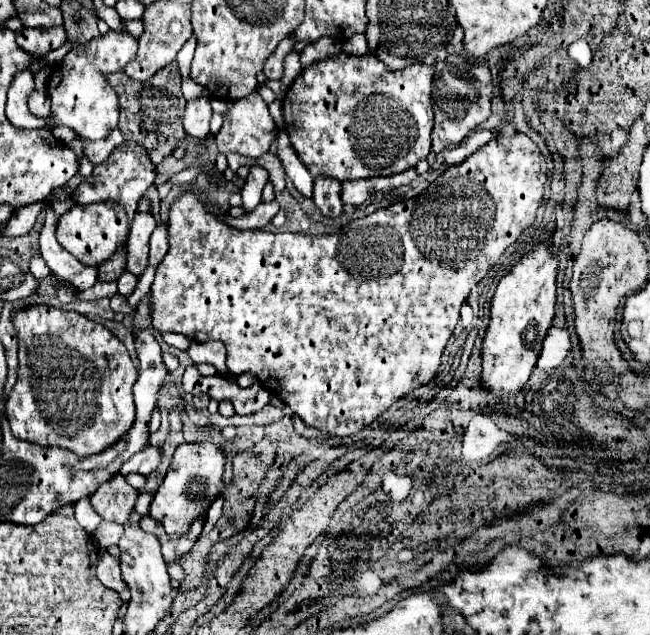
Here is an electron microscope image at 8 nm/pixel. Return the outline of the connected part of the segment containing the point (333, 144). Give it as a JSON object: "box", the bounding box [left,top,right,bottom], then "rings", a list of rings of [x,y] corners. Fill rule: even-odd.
{"box":[282,54,434,182],"rings":[[[338,54],[332,56],[330,60],[320,60],[318,64],[312,64],[310,68],[302,70],[300,76],[294,80],[294,84],[290,86],[290,90],[286,92],[284,100],[282,100],[282,112],[284,112],[284,126],[286,126],[286,134],[298,154],[298,158],[302,160],[302,164],[308,168],[308,172],[316,178],[316,176],[328,176],[328,178],[336,178],[340,182],[344,180],[360,180],[360,178],[372,178],[372,176],[392,176],[392,174],[400,174],[408,168],[414,168],[420,160],[424,160],[430,154],[430,132],[434,126],[434,110],[432,110],[432,76],[434,76],[434,66],[428,64],[412,64],[404,70],[388,70],[384,66],[382,60],[378,60],[374,54],[368,56],[348,56],[348,54]]]}

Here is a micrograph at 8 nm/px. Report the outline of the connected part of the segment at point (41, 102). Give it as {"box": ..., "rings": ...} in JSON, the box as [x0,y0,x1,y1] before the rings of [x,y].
{"box":[28,92,50,116],"rings":[[[32,92],[28,98],[28,108],[34,116],[48,116],[50,114],[50,98],[46,92]]]}

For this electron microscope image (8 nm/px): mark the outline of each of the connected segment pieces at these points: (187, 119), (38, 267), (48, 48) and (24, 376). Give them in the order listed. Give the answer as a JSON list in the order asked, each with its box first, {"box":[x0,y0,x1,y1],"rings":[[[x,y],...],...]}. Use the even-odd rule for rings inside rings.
[{"box":[184,96,212,140],"rings":[[[198,96],[196,100],[190,100],[184,114],[184,128],[190,136],[202,140],[210,134],[210,118],[212,118],[212,106],[210,96]]]},{"box":[30,254,50,278],"rings":[[[40,254],[32,256],[32,260],[30,260],[30,272],[34,274],[34,278],[46,278],[50,274],[50,268],[46,266],[46,262],[44,262],[44,258]]]},{"box":[16,26,68,56],"rings":[[[64,26],[56,28],[20,28],[16,32],[18,46],[32,56],[46,56],[68,40]]]},{"box":[6,304,138,456],"rings":[[[32,304],[12,316],[18,334],[18,380],[6,400],[6,418],[12,434],[38,446],[56,446],[74,452],[76,456],[94,456],[114,446],[132,428],[136,408],[132,386],[138,378],[126,346],[102,324],[86,316],[60,310],[50,304]]]}]

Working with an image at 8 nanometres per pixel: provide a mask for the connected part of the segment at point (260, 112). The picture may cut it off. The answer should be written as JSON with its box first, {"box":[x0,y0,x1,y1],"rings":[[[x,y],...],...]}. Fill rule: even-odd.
{"box":[216,92,276,158],"rings":[[[256,92],[254,96],[248,96],[246,100],[234,100],[228,102],[228,112],[224,114],[224,126],[216,134],[216,144],[220,146],[222,154],[242,154],[250,158],[258,158],[260,154],[266,154],[270,148],[270,142],[276,138],[276,126],[268,112],[268,104],[260,98]]]}

